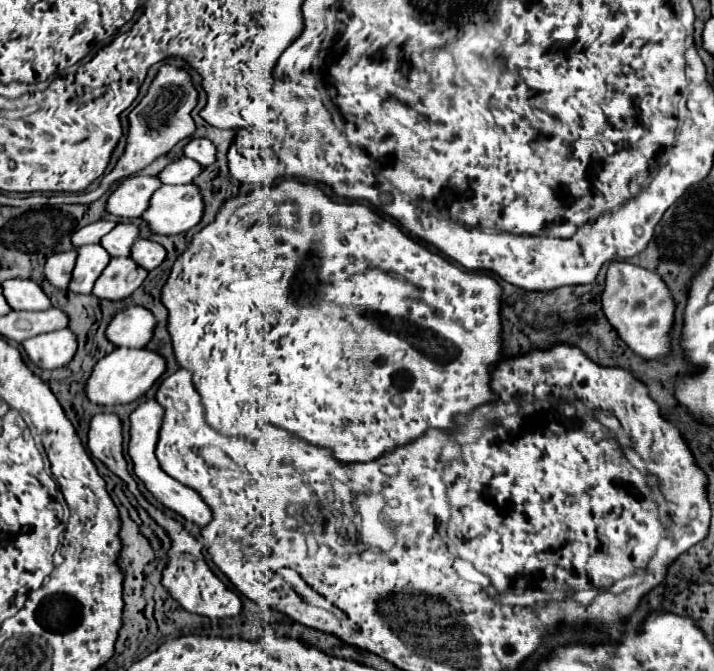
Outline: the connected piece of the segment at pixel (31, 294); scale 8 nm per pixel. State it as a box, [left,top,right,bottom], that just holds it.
[1,279,51,311]

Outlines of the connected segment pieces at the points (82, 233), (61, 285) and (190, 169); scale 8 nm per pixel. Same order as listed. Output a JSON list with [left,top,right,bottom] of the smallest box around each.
[[71,221,115,249],[45,251,77,289],[157,157,203,185]]

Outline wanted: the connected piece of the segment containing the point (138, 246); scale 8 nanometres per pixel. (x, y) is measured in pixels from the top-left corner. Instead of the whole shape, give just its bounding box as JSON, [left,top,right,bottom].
[131,239,165,271]

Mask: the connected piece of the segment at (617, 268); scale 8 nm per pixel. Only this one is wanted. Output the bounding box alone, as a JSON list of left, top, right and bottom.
[601,261,673,359]

